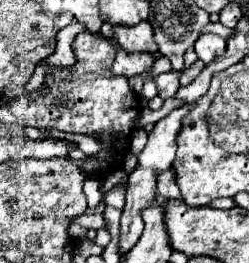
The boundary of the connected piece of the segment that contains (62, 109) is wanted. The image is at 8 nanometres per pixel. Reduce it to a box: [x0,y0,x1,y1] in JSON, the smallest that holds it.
[23,31,143,177]

